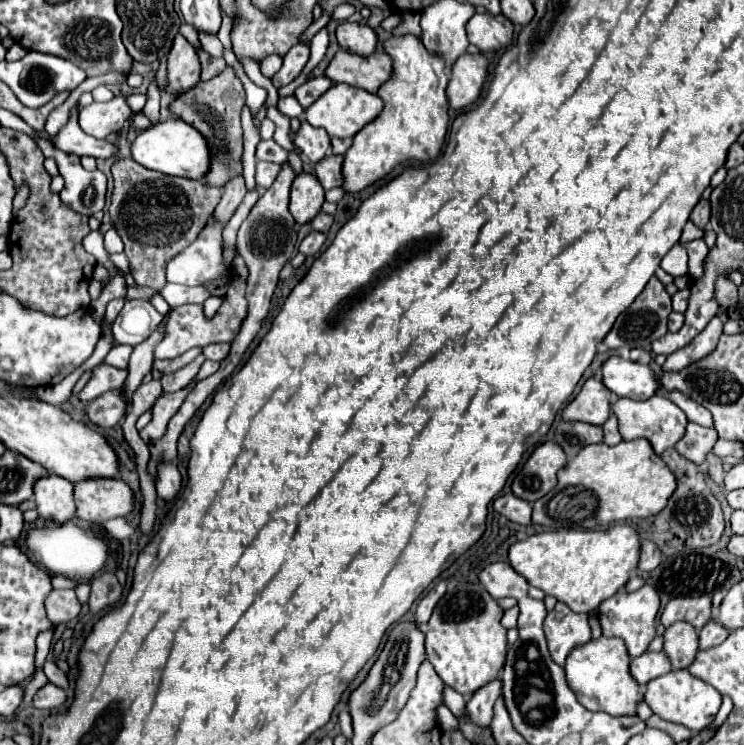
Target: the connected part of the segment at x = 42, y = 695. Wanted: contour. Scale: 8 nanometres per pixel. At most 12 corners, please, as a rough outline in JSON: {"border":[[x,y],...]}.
{"border":[[46,683],[34,695],[38,709],[56,709],[64,689]]}

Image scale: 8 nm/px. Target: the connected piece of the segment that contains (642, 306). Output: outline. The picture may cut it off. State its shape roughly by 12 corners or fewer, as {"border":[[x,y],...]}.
{"border":[[652,277],[604,343],[642,347],[668,333],[670,295]]}

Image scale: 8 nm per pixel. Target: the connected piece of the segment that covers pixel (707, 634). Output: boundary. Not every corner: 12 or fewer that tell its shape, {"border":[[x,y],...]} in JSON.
{"border":[[710,621],[700,631],[698,649],[720,645],[728,631]]}

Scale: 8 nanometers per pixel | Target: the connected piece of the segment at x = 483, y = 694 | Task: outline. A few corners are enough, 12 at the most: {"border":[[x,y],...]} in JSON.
{"border":[[502,681],[480,687],[468,701],[476,725],[488,727],[494,701],[502,693]]}

